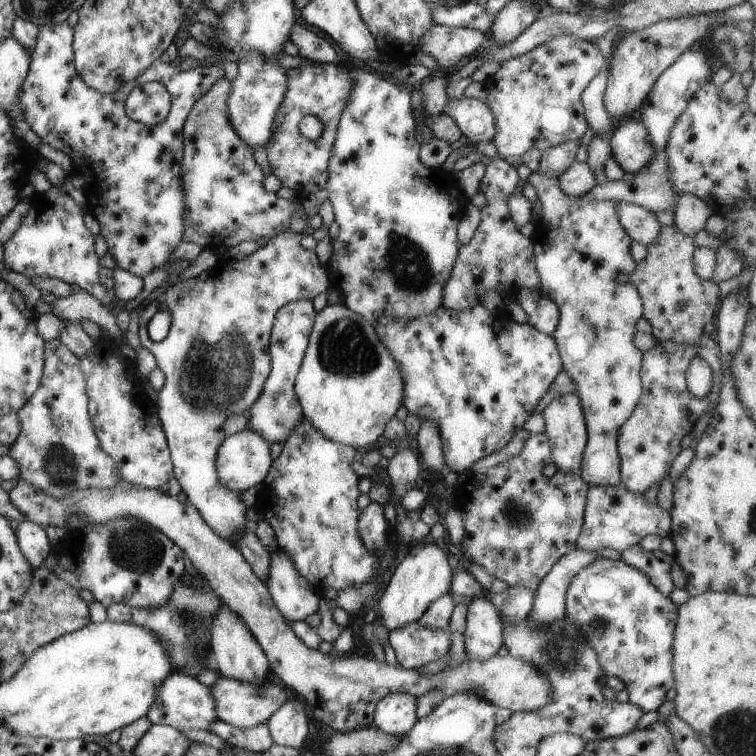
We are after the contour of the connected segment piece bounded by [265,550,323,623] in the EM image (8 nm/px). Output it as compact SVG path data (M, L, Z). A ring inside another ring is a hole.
M276 550L270 554L270 566L268 582L265 583L271 600L281 617L289 623L303 621L313 612L319 611L319 604L323 602L320 593L313 590L314 586L309 585L295 570L289 558L281 551Z

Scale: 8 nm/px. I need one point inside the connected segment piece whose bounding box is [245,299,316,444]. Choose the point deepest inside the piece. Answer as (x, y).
(273, 414)

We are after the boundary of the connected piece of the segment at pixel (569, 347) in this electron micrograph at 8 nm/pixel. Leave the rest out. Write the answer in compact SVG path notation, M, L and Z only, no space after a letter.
M538 169L535 172L531 172L526 179L537 193L537 201L540 207L540 213L538 219L535 220L535 229L531 236L528 236L528 240L532 245L533 263L538 275L541 294L544 294L557 306L558 324L555 331L550 336L554 339L558 354L560 356L560 362L562 364L562 370L567 372L567 376L571 378L571 382L575 384L575 396L579 398L581 404L581 410L583 410L584 423L586 426L586 444L583 448L583 454L581 454L581 464L579 464L579 476L580 479L588 486L619 486L620 484L620 470L619 470L619 454L616 447L617 430L619 426L625 422L626 418L629 418L629 414L633 412L635 404L637 404L637 398L641 394L641 383L639 378L639 368L641 362L642 352L633 346L633 334L636 332L637 320L642 318L642 305L640 302L639 294L635 289L635 286L630 283L617 284L614 278L616 274L632 274L635 269L635 262L632 260L633 255L630 253L630 245L632 241L629 236L624 232L624 229L619 224L617 215L617 203L613 200L601 200L592 201L591 199L582 199L581 196L575 197L574 195L564 194L558 187L557 177L545 177Z

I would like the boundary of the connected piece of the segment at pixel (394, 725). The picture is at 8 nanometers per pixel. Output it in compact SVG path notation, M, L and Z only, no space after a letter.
M390 693L376 703L373 726L389 735L403 735L416 722L416 699L406 693Z

